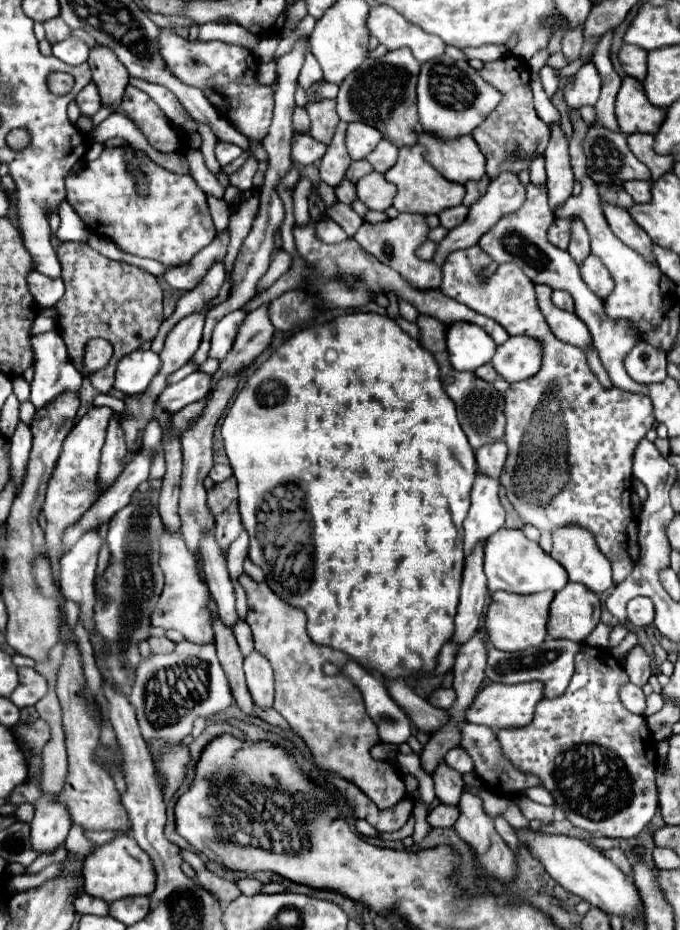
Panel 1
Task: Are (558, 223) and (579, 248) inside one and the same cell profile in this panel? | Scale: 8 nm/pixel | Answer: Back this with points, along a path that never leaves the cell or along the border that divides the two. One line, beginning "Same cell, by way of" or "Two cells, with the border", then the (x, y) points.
Two cells, with the border (567, 251), (572, 236), (571, 226), (575, 218)

